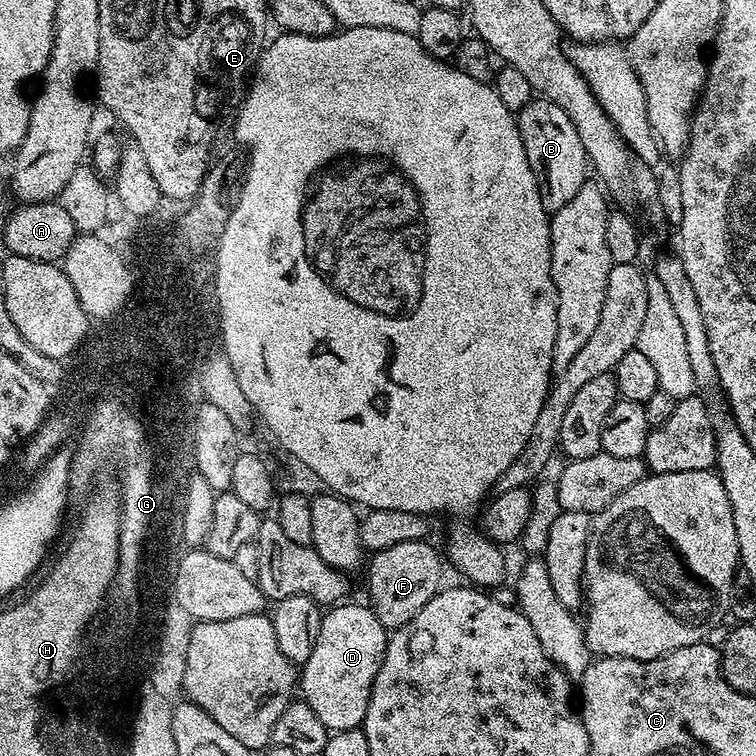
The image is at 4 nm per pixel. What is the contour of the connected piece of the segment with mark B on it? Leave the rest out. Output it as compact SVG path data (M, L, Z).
M533 98L519 112L518 123L522 146L526 146L526 162L530 162L530 170L534 170L542 206L549 214L562 210L562 206L582 190L590 176L588 155L582 146L582 138L578 138L578 130L574 130L574 122L570 122L562 106L543 98Z

